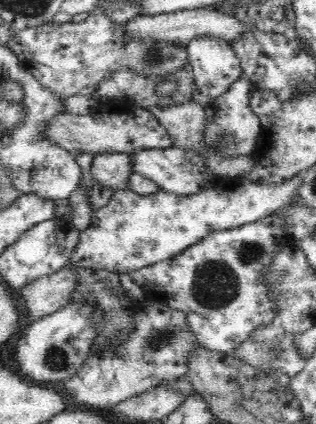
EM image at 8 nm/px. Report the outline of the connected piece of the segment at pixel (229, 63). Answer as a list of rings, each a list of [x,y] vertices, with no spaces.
[[[200,35],[191,38],[185,46],[188,63],[194,71],[192,101],[207,107],[213,99],[229,91],[229,87],[242,77],[243,71],[239,58],[227,41],[217,36]]]

